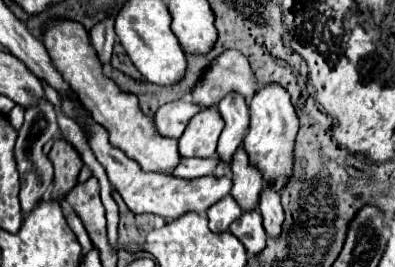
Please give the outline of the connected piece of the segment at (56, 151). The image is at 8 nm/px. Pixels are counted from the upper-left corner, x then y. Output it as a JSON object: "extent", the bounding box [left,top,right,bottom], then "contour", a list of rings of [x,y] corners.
{"extent":[48,139,82,203],"contour":[[[56,139],[52,151],[48,153],[54,165],[54,199],[60,203],[72,187],[76,187],[76,179],[82,169],[82,159],[76,149],[66,139]]]}

